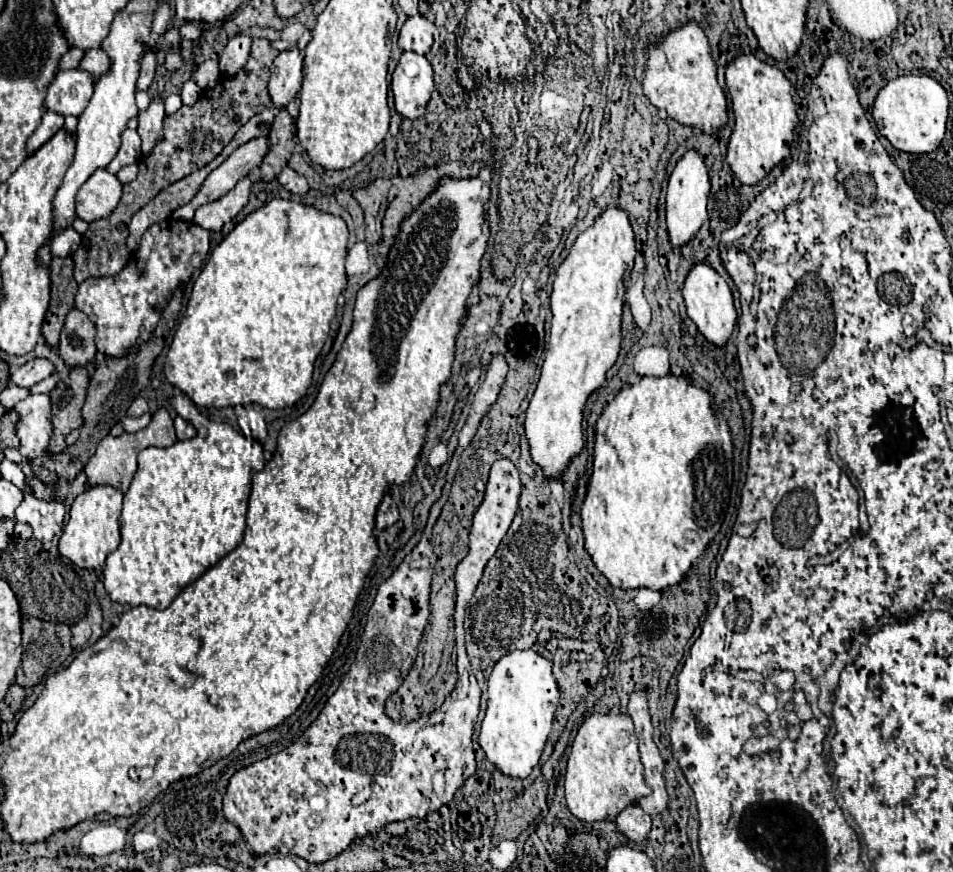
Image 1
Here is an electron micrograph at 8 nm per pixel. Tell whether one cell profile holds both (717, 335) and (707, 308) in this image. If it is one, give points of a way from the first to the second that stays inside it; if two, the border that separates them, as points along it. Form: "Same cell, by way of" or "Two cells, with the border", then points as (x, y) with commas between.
Same cell, by way of (716, 321)

